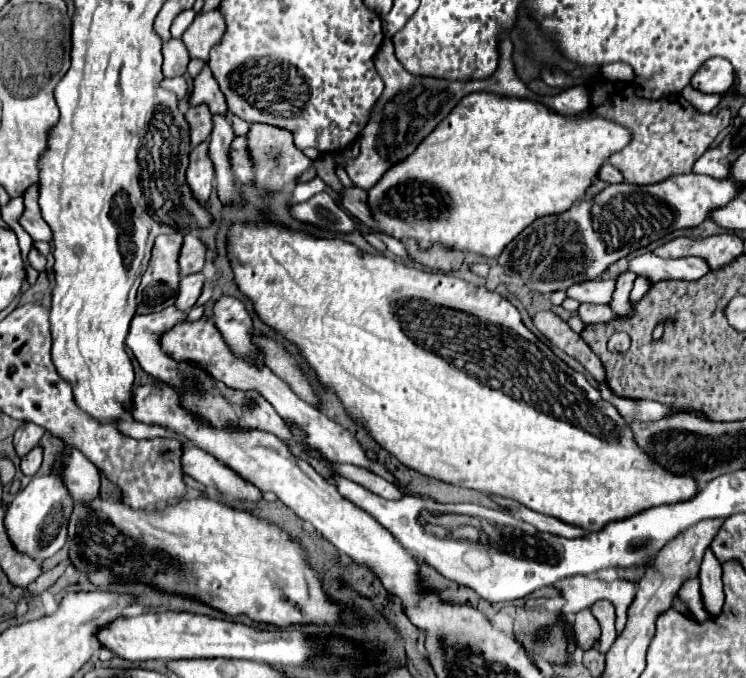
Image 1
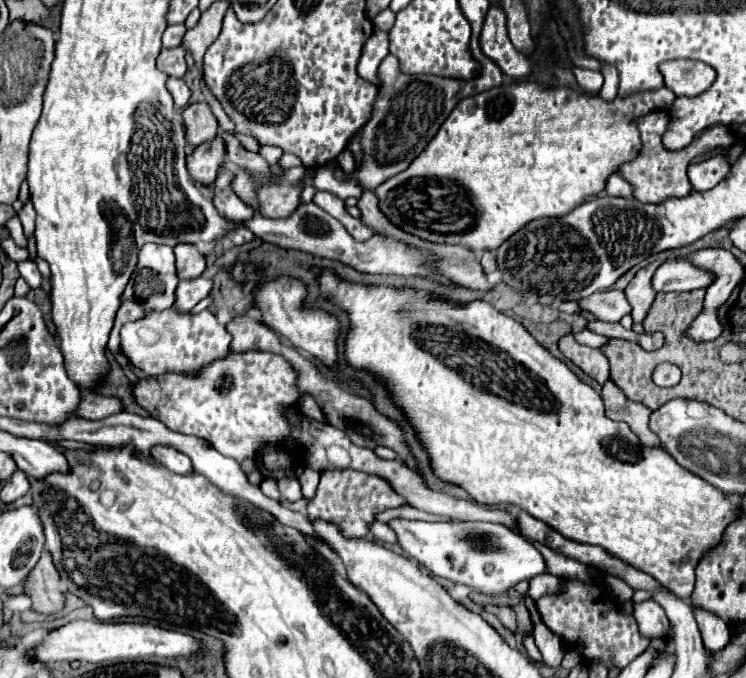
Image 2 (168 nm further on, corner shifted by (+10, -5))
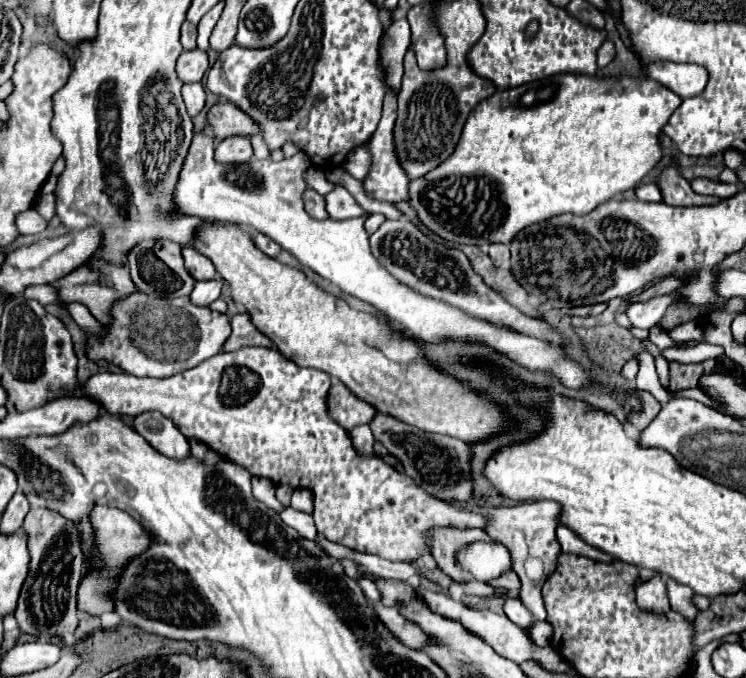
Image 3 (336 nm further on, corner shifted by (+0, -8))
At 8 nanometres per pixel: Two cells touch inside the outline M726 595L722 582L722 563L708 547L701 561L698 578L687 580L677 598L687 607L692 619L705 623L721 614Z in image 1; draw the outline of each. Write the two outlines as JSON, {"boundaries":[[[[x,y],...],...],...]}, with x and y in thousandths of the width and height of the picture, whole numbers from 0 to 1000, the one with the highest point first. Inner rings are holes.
{"boundaries":[[[[952,807],[946,808],[944,814],[936,844],[936,855],[942,878],[942,892],[957,910],[964,909],[971,898],[975,876],[971,875],[968,858],[968,830],[964,830]]],[[[936,853],[921,855],[914,869],[912,869],[908,882],[921,895],[922,907],[932,916],[945,919],[957,914],[957,909],[942,892],[942,878],[940,876]]]]}

